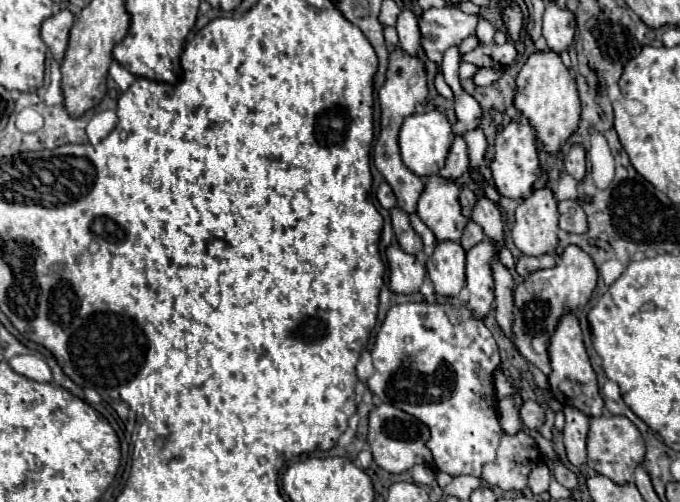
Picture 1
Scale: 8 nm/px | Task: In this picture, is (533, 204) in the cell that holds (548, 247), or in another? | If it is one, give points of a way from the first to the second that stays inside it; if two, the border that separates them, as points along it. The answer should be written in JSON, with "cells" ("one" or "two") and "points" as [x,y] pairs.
{"cells":"one","points":[[534,234]]}

